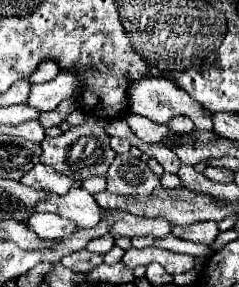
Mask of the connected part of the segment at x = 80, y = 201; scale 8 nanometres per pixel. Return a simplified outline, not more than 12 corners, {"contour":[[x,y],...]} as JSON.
{"contour":[[84,188],[48,192],[36,212],[54,212],[92,228],[100,206]]}

